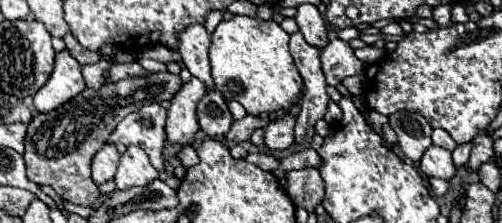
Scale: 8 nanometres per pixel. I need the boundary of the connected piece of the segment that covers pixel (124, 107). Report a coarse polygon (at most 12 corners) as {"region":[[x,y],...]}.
{"region":[[148,73],[84,89],[38,113],[26,169],[62,199],[94,205],[90,163],[114,127],[182,79]]}

